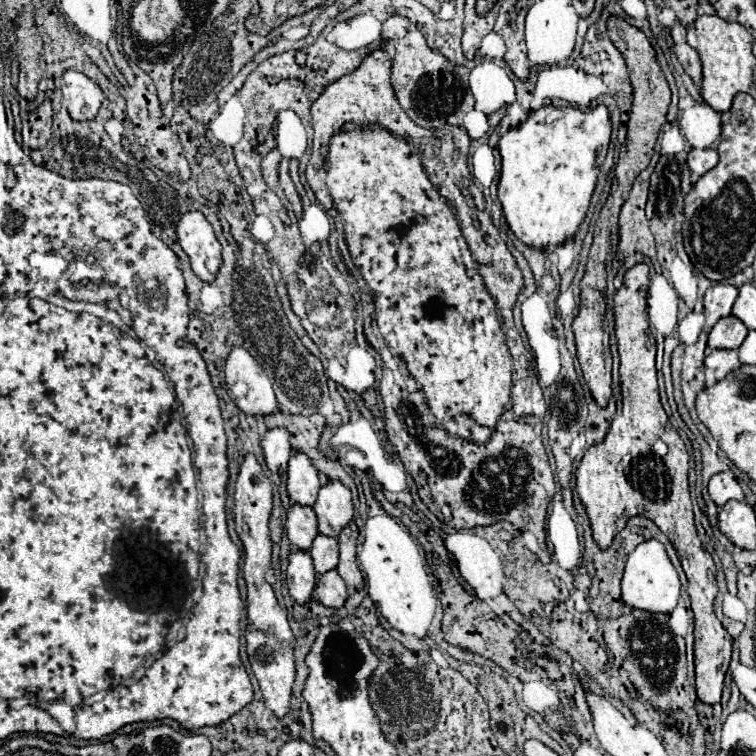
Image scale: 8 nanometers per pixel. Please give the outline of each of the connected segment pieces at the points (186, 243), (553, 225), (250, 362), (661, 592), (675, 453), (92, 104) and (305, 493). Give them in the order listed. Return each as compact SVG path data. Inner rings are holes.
M197 210L187 212L177 226L177 238L191 258L193 272L203 282L213 282L221 268L221 244L207 218Z
M545 106L537 112L531 112L529 118L505 132L499 140L499 154L501 154L501 178L497 188L497 198L503 206L505 220L513 234L527 246L545 250L549 246L559 246L571 240L589 208L599 168L605 162L605 154L609 148L611 136L611 120L605 106L597 106L591 110L579 108L555 108Z
M245 348L231 350L225 364L225 382L231 400L245 414L269 416L279 412L271 380Z
M645 540L641 542L631 554L625 564L625 574L621 580L621 600L629 608L645 610L651 614L671 614L679 600L681 582L677 576L677 570L673 568L665 548L657 540Z
M635 264L631 270L627 270L623 286L614 294L615 335L621 356L621 393L616 397L617 416L613 418L605 440L591 446L583 456L577 468L577 496L585 506L585 512L591 520L593 540L601 550L609 548L615 534L633 516L645 516L653 520L671 540L689 582L687 592L694 614L696 693L701 702L717 704L721 700L723 678L731 660L731 636L713 612L713 600L717 596L715 566L713 560L705 556L703 544L697 538L693 524L687 484L689 454L683 440L669 424L659 400L655 348L647 348L647 342L651 342L647 322L647 286L649 268L645 264ZM657 440L667 444L665 456L657 456L653 452L653 444Z
M67 70L63 74L63 108L73 120L93 120L103 104L101 88L89 80L85 74Z
M295 452L289 460L289 470L287 470L289 498L301 506L313 506L319 488L321 488L319 474L311 464L311 460L305 454Z

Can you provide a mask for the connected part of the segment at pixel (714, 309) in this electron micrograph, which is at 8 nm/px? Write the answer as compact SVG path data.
M713 284L705 292L705 318L707 326L715 326L717 320L731 314L731 306L737 298L737 288L731 284Z

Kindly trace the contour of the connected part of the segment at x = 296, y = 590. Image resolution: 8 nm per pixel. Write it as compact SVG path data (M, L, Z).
M291 550L289 568L287 568L287 586L291 598L297 600L297 604L307 604L313 598L315 584L317 584L317 576L309 552Z

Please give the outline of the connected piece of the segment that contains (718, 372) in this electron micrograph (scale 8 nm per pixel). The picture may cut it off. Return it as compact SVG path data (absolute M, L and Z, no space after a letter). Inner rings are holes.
M707 350L705 368L715 372L715 380L723 380L729 372L741 366L737 358L737 350Z

